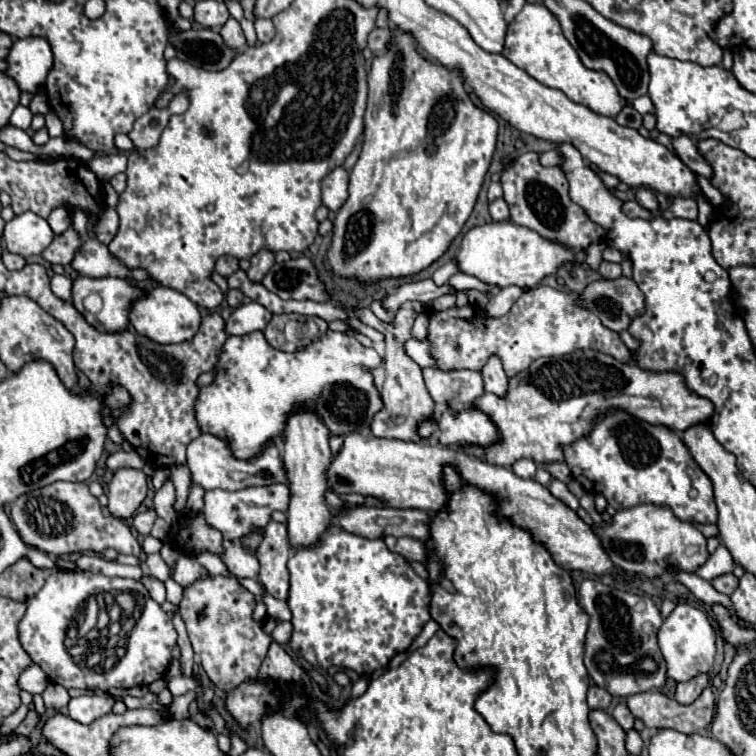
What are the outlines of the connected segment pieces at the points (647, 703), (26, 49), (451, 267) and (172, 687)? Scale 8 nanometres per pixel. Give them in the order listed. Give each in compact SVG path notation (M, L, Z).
M707 686L701 696L691 704L691 706L681 706L677 704L673 698L667 698L663 692L639 692L639 694L633 694L629 696L627 700L627 708L629 712L643 720L643 724L647 728L655 728L655 730L663 730L663 728L673 728L673 730L679 730L679 732L685 732L685 734L693 734L693 732L703 732L711 720L713 720L713 714L715 714L715 700L713 700L713 690L711 686Z
M39 36L15 40L7 64L7 76L17 82L19 90L37 92L45 84L45 78L53 66L51 46Z
M453 261L446 263L446 266L442 266L435 271L432 276L432 280L437 285L444 285L449 281L449 278L459 272L459 268L455 266L456 264Z
M178 676L170 680L166 680L165 682L171 694L176 697L197 688L200 684L199 680L200 676L197 676L197 678L185 678Z

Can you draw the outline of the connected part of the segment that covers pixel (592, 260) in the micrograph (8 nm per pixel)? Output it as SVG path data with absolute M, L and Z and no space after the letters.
M593 244L593 248L589 248L589 252L587 252L587 264L589 264L593 270L599 268L603 250L605 250L605 244Z

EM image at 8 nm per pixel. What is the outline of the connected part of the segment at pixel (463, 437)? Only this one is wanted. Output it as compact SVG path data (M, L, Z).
M465 408L461 412L451 410L437 418L435 422L421 424L419 432L425 438L431 438L431 434L441 428L441 444L445 446L467 446L467 444L479 444L489 446L499 440L495 424L485 416L483 412L477 412L475 408Z

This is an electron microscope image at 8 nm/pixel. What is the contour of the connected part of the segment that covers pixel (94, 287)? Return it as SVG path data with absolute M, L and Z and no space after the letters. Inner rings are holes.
M77 278L73 282L73 306L85 316L85 320L99 332L123 332L129 326L129 310L135 300L143 296L143 290L131 286L125 278ZM97 292L103 298L103 310L95 316L83 306L83 298Z

